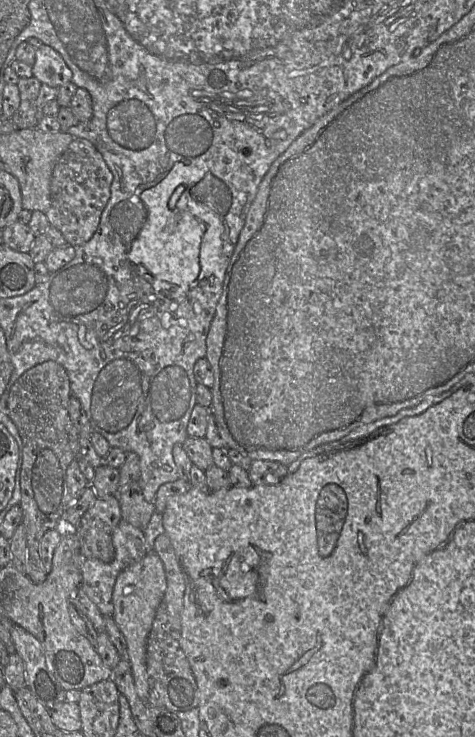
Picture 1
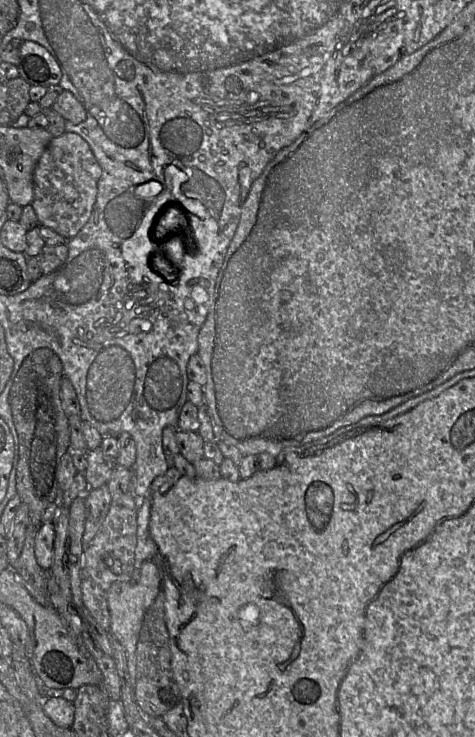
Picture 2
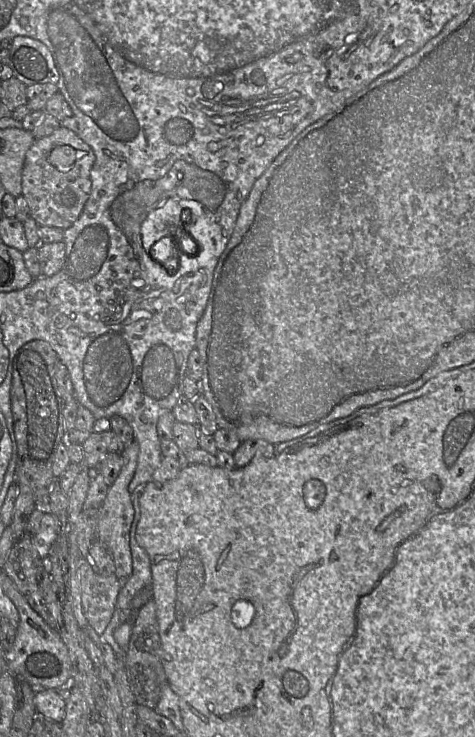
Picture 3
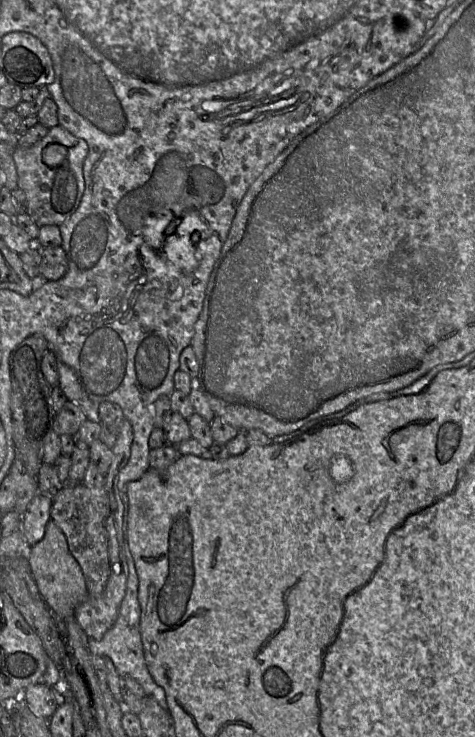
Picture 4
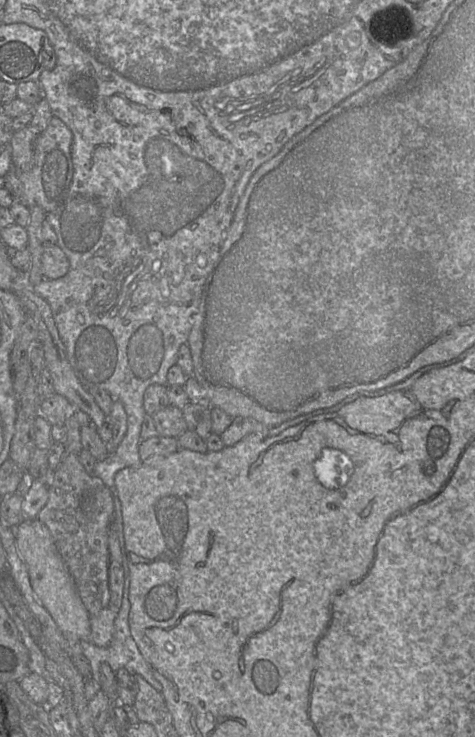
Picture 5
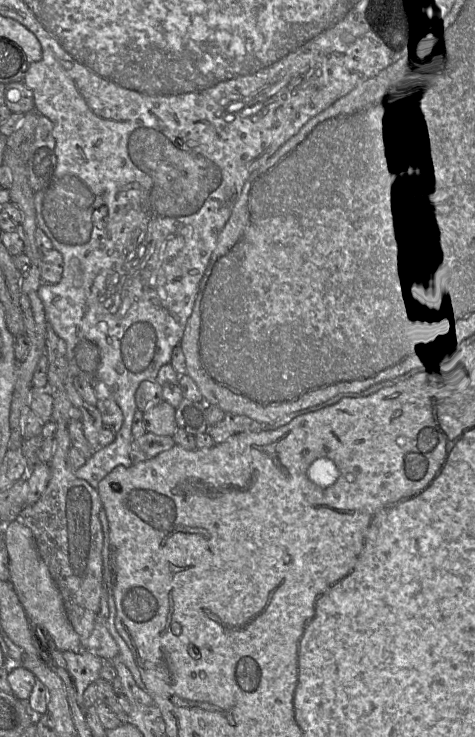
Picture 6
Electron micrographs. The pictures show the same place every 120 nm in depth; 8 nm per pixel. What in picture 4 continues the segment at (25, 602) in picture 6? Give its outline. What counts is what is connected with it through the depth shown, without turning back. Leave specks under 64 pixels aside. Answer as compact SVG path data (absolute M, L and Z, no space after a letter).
M49 521L47 524L43 539L30 547L28 551L28 561L38 591L55 617L64 621L73 617L78 605L84 602L89 594L81 567L71 554L64 533L53 521Z

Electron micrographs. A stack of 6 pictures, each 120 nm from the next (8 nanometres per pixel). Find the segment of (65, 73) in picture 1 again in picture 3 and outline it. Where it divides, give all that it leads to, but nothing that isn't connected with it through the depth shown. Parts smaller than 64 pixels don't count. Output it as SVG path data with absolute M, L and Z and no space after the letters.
M16 36L12 39L7 65L12 69L13 76L26 86L35 84L56 84L59 75L49 49L42 42L27 36Z

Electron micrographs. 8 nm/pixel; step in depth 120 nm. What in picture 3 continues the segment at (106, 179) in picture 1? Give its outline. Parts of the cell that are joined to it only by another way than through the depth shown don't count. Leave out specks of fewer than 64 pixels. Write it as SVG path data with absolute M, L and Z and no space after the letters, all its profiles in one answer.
M60 126L49 136L36 139L28 149L22 171L22 195L30 209L30 217L39 226L56 227L62 230L71 227L80 217L91 192L91 170L95 155L91 147L76 133Z

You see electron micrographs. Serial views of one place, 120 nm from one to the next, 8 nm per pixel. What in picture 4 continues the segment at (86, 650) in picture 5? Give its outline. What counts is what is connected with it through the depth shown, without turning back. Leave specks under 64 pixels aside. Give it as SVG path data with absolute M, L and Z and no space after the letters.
M128 514L125 525L126 561L128 566L128 577L126 582L125 596L121 602L118 617L112 627L104 634L101 639L88 638L89 650L92 655L109 657L113 662L120 677L129 676L135 679L143 687L146 695L153 697L161 707L167 709L167 699L165 691L154 681L145 662L140 632L141 608L138 601L139 579L135 567L135 562L127 543L127 526Z

